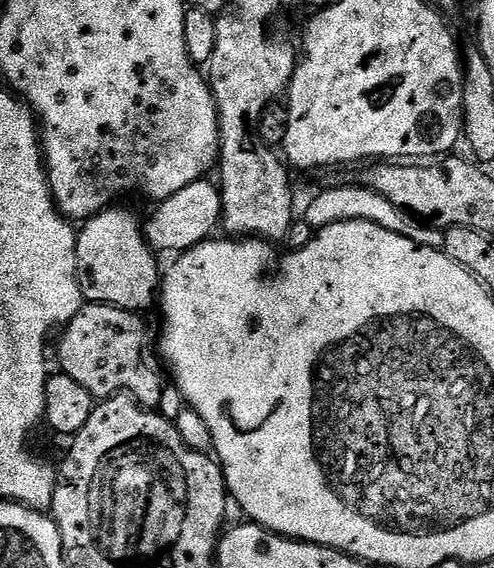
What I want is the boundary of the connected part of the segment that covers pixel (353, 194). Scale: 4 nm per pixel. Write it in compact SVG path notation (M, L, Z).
M361 183L345 185L342 189L329 189L326 193L311 198L309 206L303 213L303 220L315 231L344 221L370 221L379 227L387 227L387 231L397 233L400 237L406 237L415 243L425 245L429 249L441 249L445 244L445 234L442 230L428 223L422 223L418 218L406 213L405 210L395 207L395 203L383 199L383 195L366 189Z

